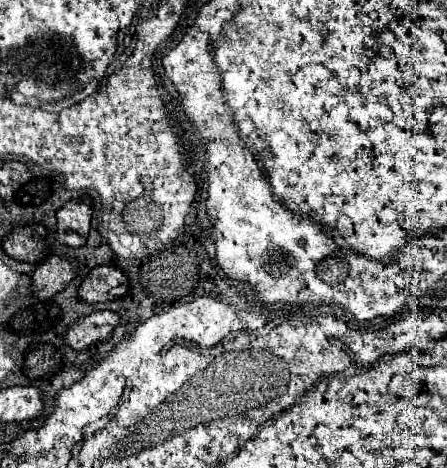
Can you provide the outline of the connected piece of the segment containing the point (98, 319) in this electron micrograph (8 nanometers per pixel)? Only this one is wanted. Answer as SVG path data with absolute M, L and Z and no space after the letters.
M103 310L89 314L83 320L77 320L71 326L71 332L67 332L67 344L75 350L87 350L95 346L97 342L107 340L113 330L119 326L121 316L113 310Z

